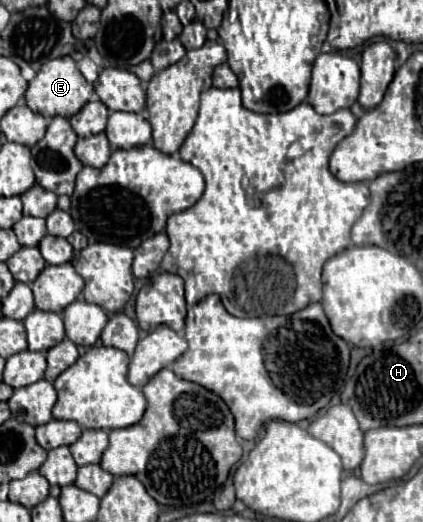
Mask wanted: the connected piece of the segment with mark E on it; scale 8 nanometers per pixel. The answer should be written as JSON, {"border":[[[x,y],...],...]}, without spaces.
{"border":[[[59,57],[59,59],[47,61],[39,69],[37,77],[29,83],[25,101],[35,113],[41,113],[43,117],[57,117],[57,115],[71,117],[91,99],[91,95],[93,95],[93,85],[89,85],[85,81],[85,77],[79,73],[75,61],[71,57]]]}

